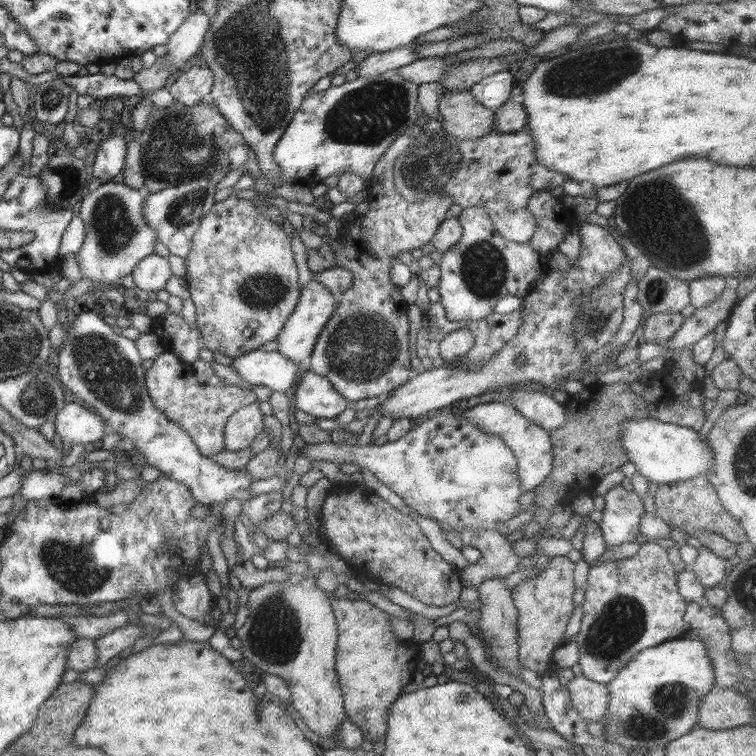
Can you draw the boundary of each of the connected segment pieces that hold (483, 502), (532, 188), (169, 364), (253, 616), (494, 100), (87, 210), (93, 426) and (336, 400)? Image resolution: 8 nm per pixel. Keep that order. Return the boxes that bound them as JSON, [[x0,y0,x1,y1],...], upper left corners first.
[[300,412,523,530],[392,127,567,242],[145,350,256,457],[235,576,346,741],[469,70,513,111],[76,179,157,284],[52,402,108,445],[293,370,349,418]]

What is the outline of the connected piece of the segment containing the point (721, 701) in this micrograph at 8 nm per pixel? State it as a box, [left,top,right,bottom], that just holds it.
[695,685,755,730]

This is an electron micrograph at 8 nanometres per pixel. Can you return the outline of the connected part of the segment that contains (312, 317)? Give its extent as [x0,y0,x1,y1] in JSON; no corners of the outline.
[277,280,337,368]

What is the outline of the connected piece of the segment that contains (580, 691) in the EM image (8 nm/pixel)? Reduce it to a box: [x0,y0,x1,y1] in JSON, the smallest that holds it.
[565,675,607,722]

